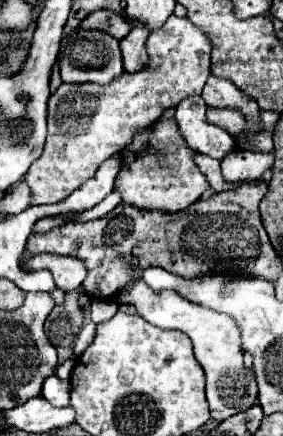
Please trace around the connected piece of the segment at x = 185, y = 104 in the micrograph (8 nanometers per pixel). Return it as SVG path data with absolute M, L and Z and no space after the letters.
M202 96L184 98L176 106L176 120L180 130L188 138L188 145L197 153L222 160L235 147L234 138L218 128L204 122L206 102Z

